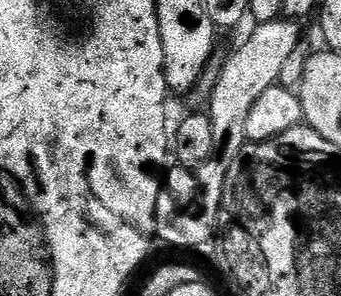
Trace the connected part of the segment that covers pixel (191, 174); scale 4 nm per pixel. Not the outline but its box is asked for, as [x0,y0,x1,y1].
[156,16,302,246]

